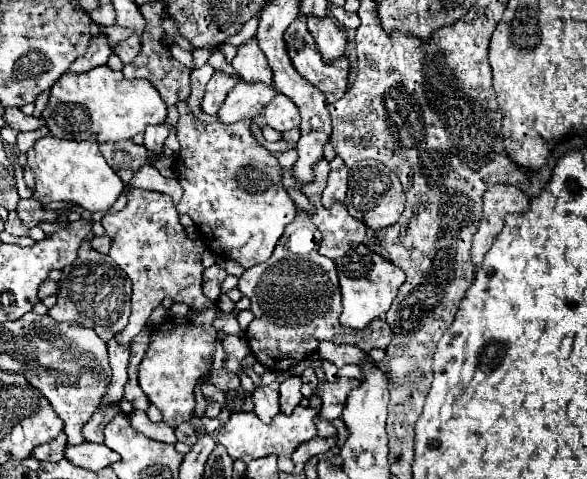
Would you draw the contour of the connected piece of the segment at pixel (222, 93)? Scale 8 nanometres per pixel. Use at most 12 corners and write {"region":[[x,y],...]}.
{"region":[[221,70],[207,82],[199,108],[215,116],[227,92],[239,82]]}

